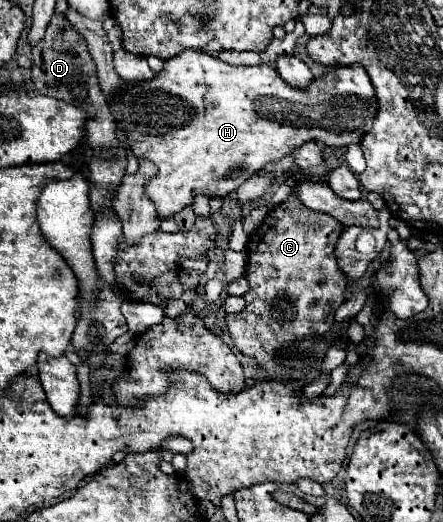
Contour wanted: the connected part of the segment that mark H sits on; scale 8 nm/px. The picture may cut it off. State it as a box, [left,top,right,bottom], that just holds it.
[109,50,377,220]

